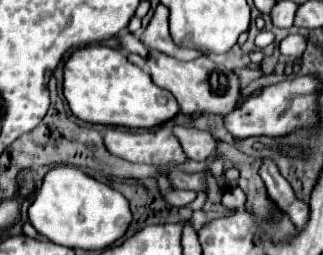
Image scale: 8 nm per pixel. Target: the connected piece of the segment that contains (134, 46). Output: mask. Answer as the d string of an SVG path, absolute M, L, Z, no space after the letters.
M126 33L123 36L119 36L119 42L124 50L128 50L131 53L137 53L145 59L148 59L149 50L143 43L141 43L138 36L132 33Z

